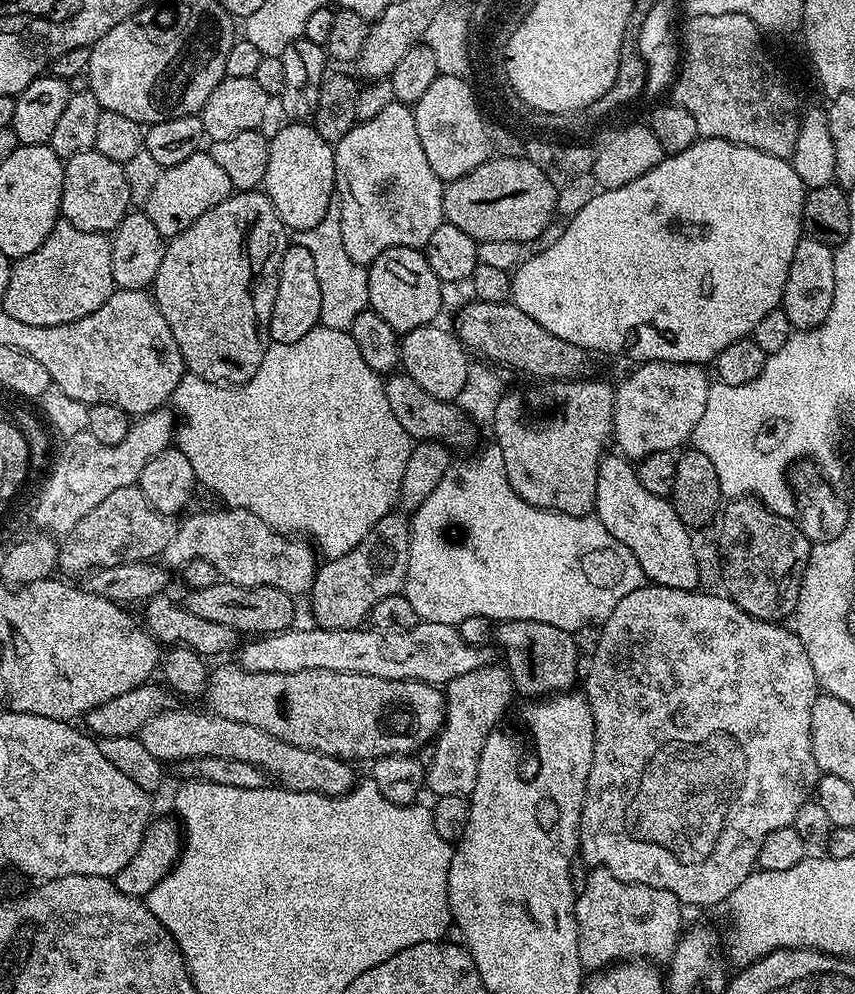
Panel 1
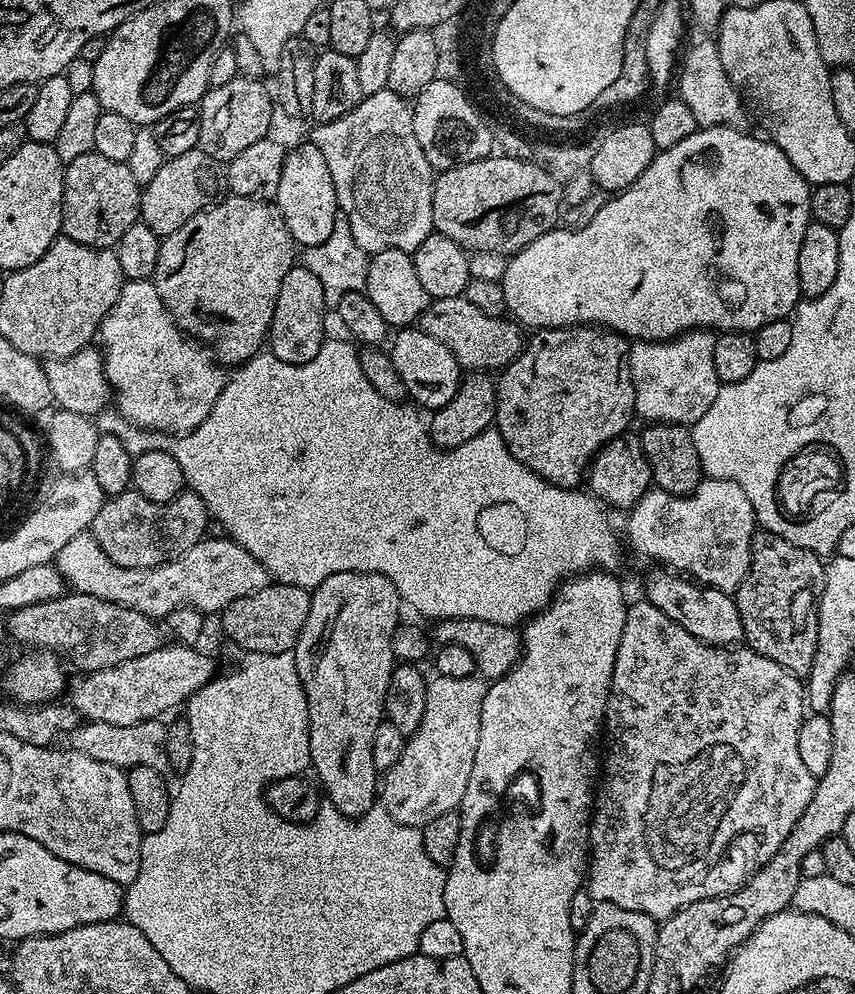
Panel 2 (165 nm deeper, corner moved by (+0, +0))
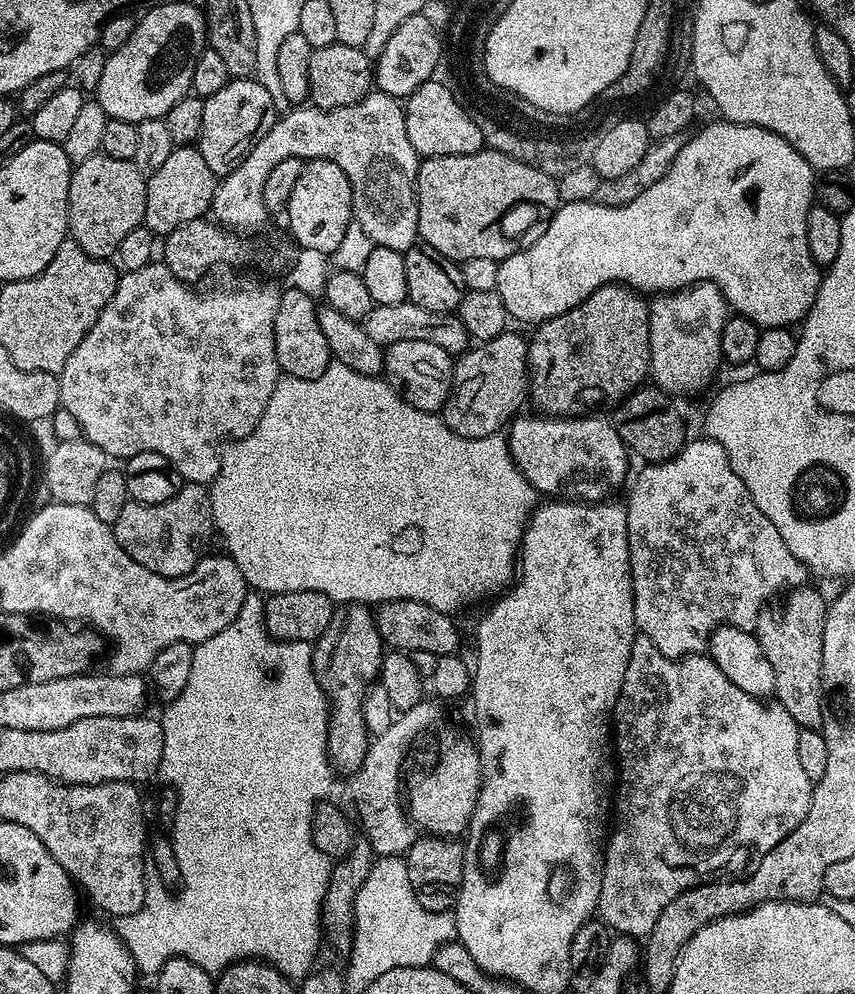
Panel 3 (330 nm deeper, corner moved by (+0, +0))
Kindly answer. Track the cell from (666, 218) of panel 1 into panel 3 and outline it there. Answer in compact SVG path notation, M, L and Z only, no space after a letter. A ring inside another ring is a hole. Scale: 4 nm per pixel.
M719 123L706 125L697 136L689 135L678 150L673 164L666 170L665 176L648 190L642 191L642 194L628 205L615 208L598 205L590 200L573 204L561 203L560 207L553 212L551 220L547 221L546 234L542 234L538 242L534 242L529 248L522 249L510 258L499 261L498 286L495 291L502 298L509 317L513 321L521 320L524 324L539 326L558 314L566 314L566 310L574 310L574 306L590 298L594 290L607 284L627 284L641 294L649 294L648 292L663 294L674 292L677 288L689 288L692 284L711 282L718 286L718 290L722 290L728 307L733 313L750 318L755 324L760 325L761 329L799 325L814 306L822 279L821 265L816 264L810 254L810 242L806 230L806 214L814 203L817 173L810 166L810 162L806 162L806 158L802 158L802 154L798 154L798 150L794 150L790 142L786 142L786 138L753 124Z

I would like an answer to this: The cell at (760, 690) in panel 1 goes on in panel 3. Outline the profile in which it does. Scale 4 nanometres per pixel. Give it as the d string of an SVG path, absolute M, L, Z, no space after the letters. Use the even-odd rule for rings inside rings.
M637 635L630 650L630 662L626 662L622 690L614 709L614 768L618 773L618 779L614 784L614 819L611 821L604 849L604 873L598 909L599 919L613 933L629 938L647 938L650 930L654 930L654 922L658 922L662 910L666 910L666 906L670 906L670 902L674 902L678 894L699 884L711 884L743 873L753 861L774 850L778 842L785 840L804 821L810 810L814 781L806 778L798 759L800 730L794 718L790 718L790 714L786 714L786 710L780 704L765 702L746 694L746 690L738 690L738 686L734 686L734 682L730 682L730 678L726 678L726 674L718 670L711 657L697 654L671 660L660 653L658 646L654 646L650 638Z

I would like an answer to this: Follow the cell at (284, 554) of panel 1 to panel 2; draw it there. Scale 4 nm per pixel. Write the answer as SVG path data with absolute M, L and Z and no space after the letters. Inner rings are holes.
M81 534L66 544L55 558L57 570L75 591L134 608L153 618L166 618L175 608L197 608L205 614L223 613L230 602L262 590L270 582L268 571L235 540L199 540L186 554L157 568L127 568L106 558L91 534Z

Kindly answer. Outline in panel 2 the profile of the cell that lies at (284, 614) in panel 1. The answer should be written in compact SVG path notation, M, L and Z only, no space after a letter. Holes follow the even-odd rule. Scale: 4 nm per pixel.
M269 582L262 590L246 594L246 598L238 598L224 608L224 632L248 654L277 656L291 652L298 642L298 634L302 634L302 626L306 626L311 601L312 594L307 588Z

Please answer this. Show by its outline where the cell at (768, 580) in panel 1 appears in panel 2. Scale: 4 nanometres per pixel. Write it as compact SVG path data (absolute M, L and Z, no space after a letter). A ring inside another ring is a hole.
M760 530L752 537L752 568L734 593L738 614L742 618L747 647L778 662L778 666L790 670L795 676L801 678L807 677L811 672L814 654L818 650L816 609L820 591L824 589L825 567L825 561L810 550L802 550L802 546L794 546L786 542L786 538L775 536L773 532Z

